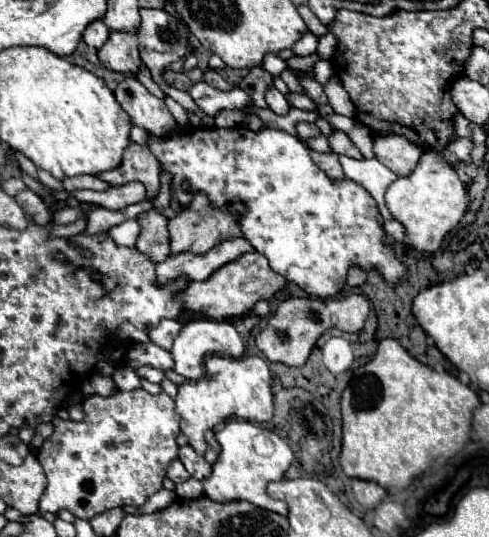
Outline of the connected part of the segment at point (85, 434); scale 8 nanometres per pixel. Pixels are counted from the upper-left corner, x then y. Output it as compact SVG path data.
M143 388L131 392L117 392L109 398L91 396L83 402L85 420L61 420L53 418L53 434L43 442L37 458L47 474L47 488L39 504L39 514L59 510L69 510L75 518L93 520L95 516L117 508L117 506L143 506L149 496L163 488L167 462L177 458L177 434L179 434L179 416L175 416L173 398L165 392L149 394Z

